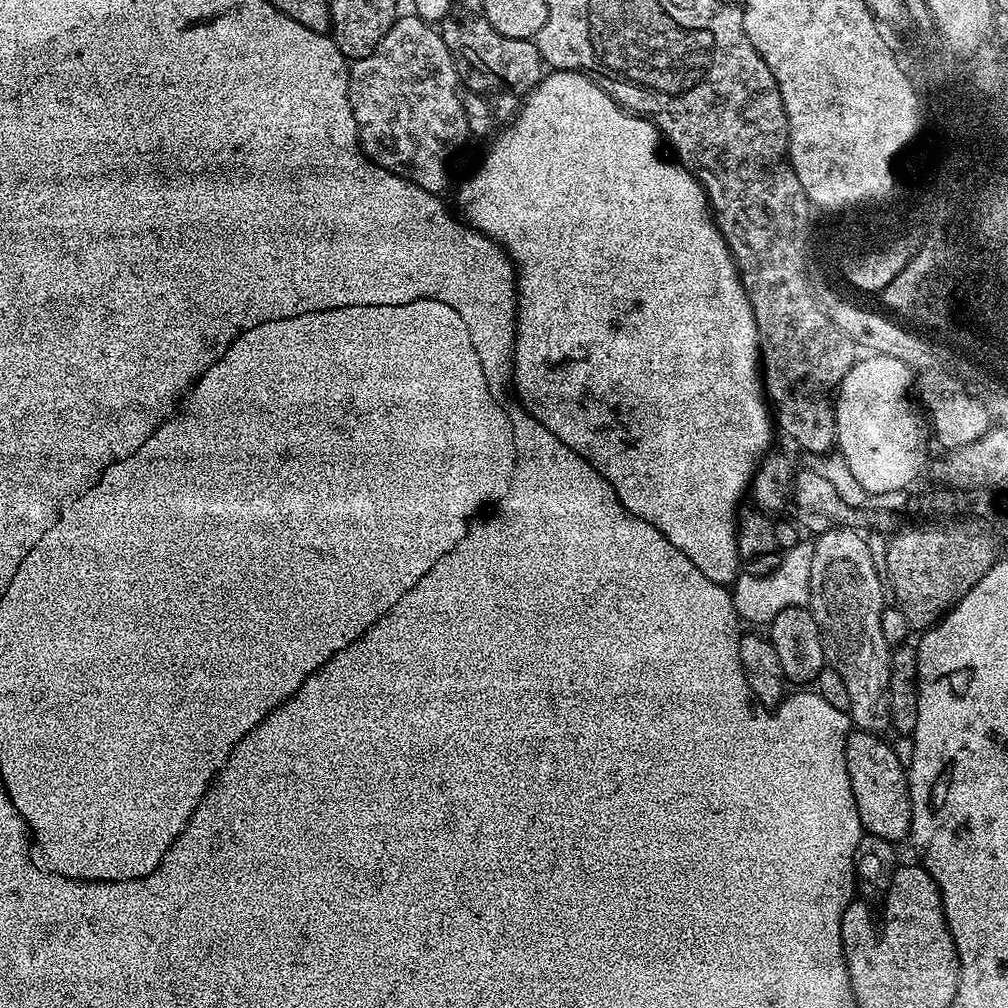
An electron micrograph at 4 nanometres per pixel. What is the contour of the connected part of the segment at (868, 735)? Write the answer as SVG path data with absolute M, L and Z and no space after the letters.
M853 731L846 746L846 770L850 774L850 786L858 806L861 829L869 836L893 842L907 841L912 830L908 774L898 764L893 745L884 739L883 735L874 732Z

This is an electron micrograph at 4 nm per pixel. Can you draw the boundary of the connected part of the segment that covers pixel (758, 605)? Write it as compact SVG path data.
M801 540L794 548L783 553L779 566L770 575L754 576L748 573L741 573L733 583L731 593L734 602L735 612L743 623L752 623L752 626L760 626L756 624L769 625L776 618L778 611L788 607L805 607L809 600L810 590L810 571L811 563L814 558L813 543L807 540Z

